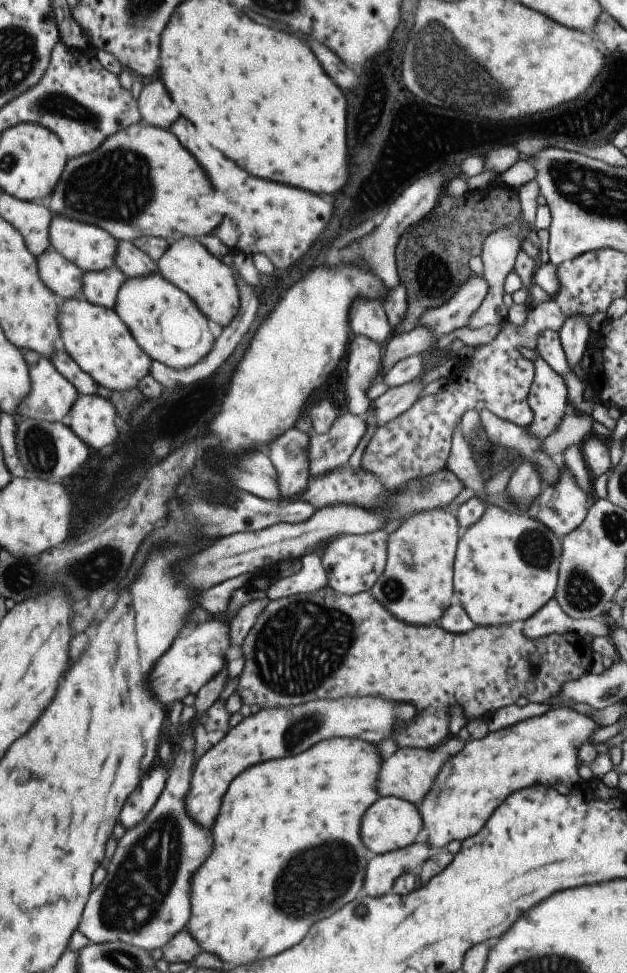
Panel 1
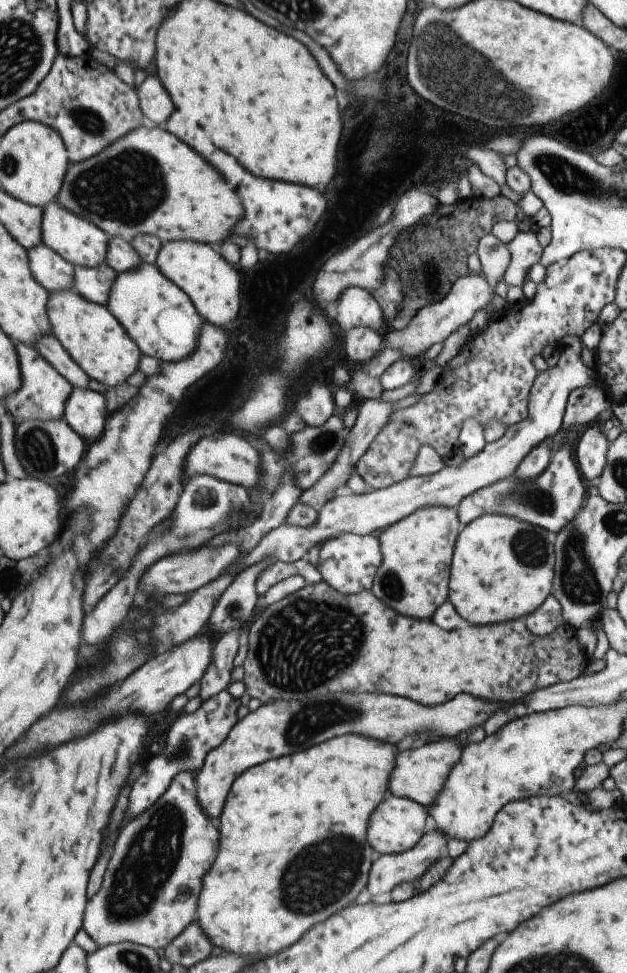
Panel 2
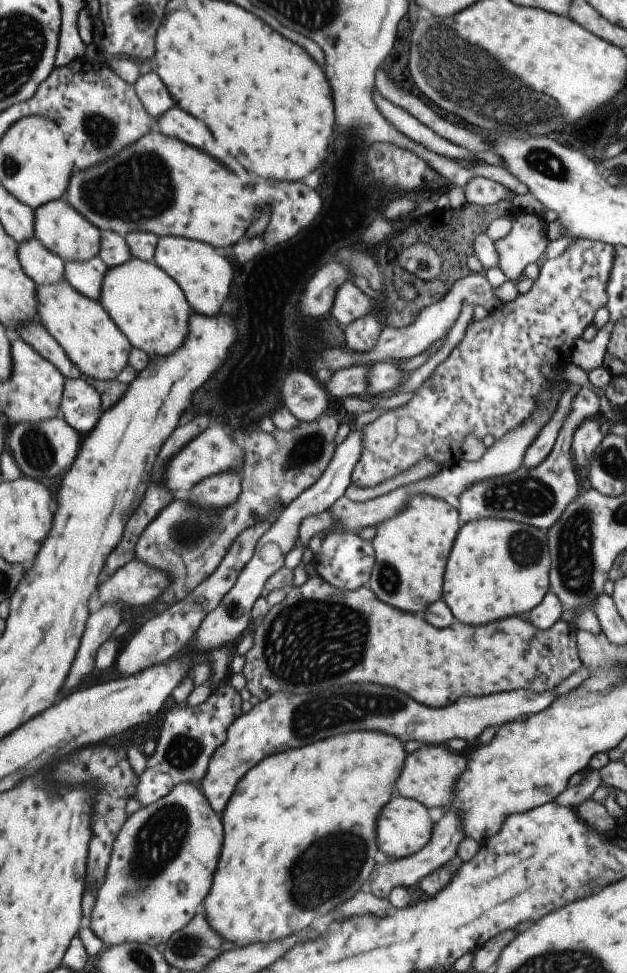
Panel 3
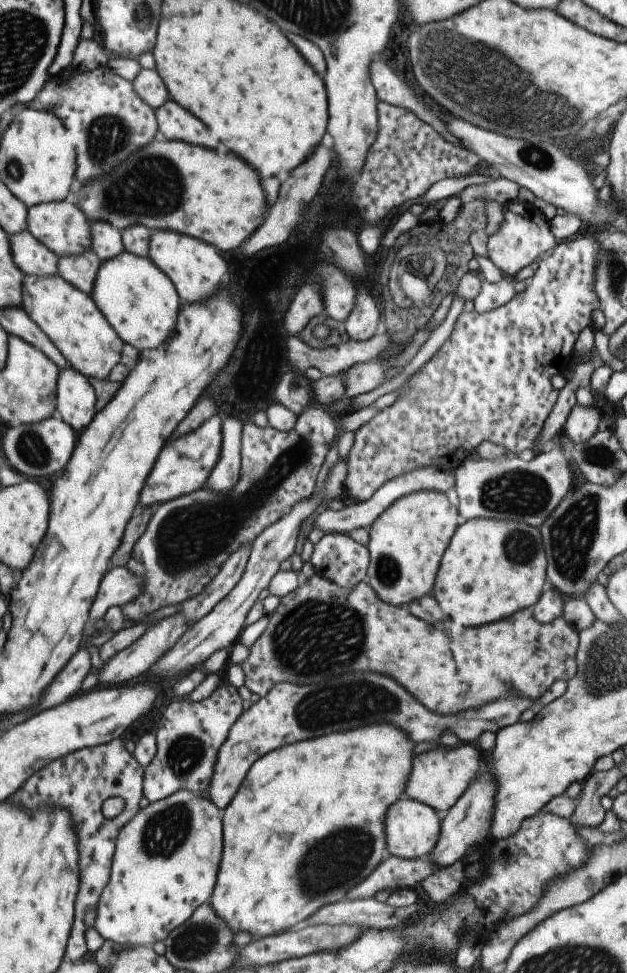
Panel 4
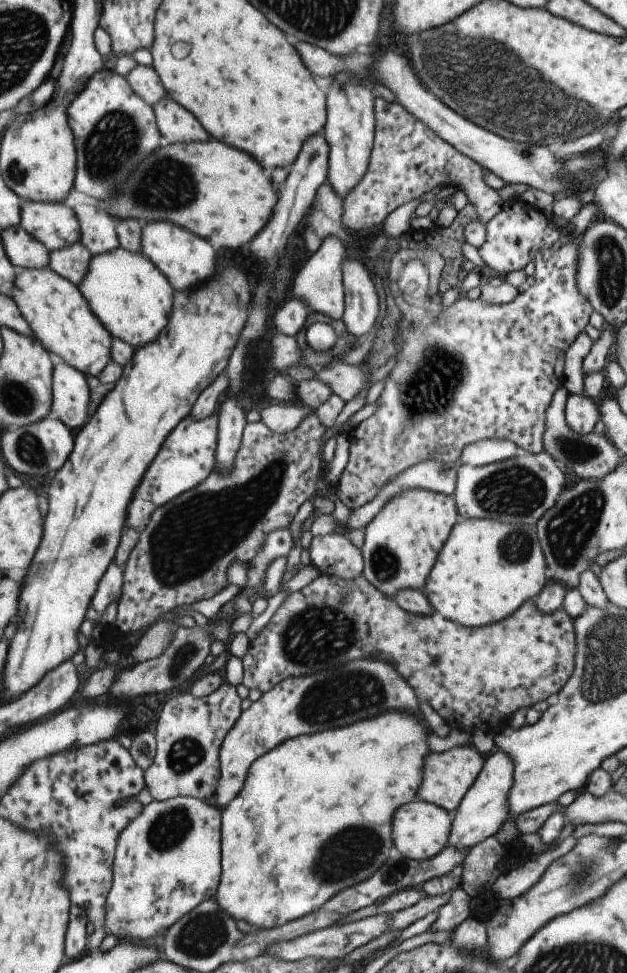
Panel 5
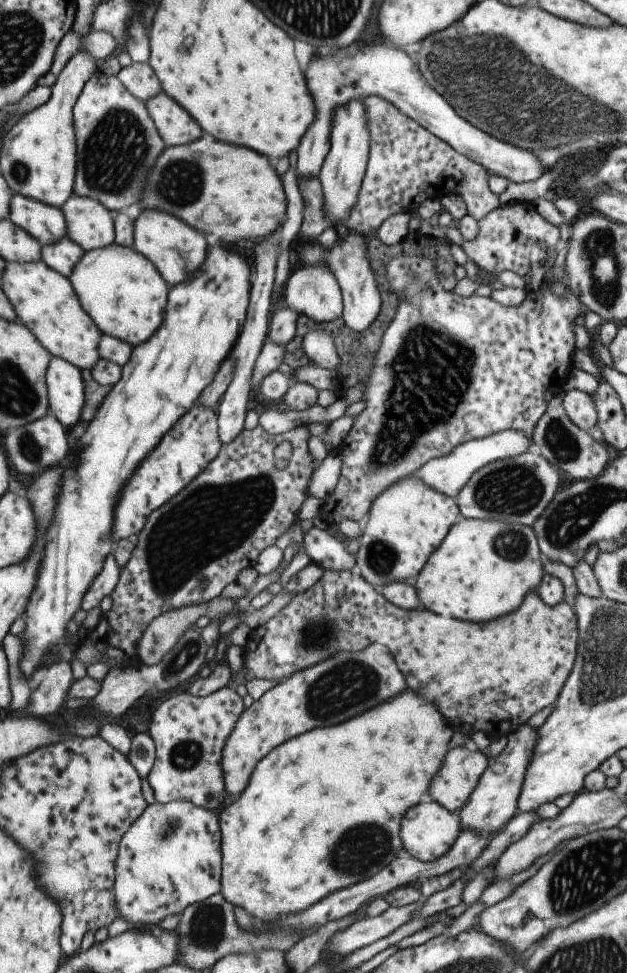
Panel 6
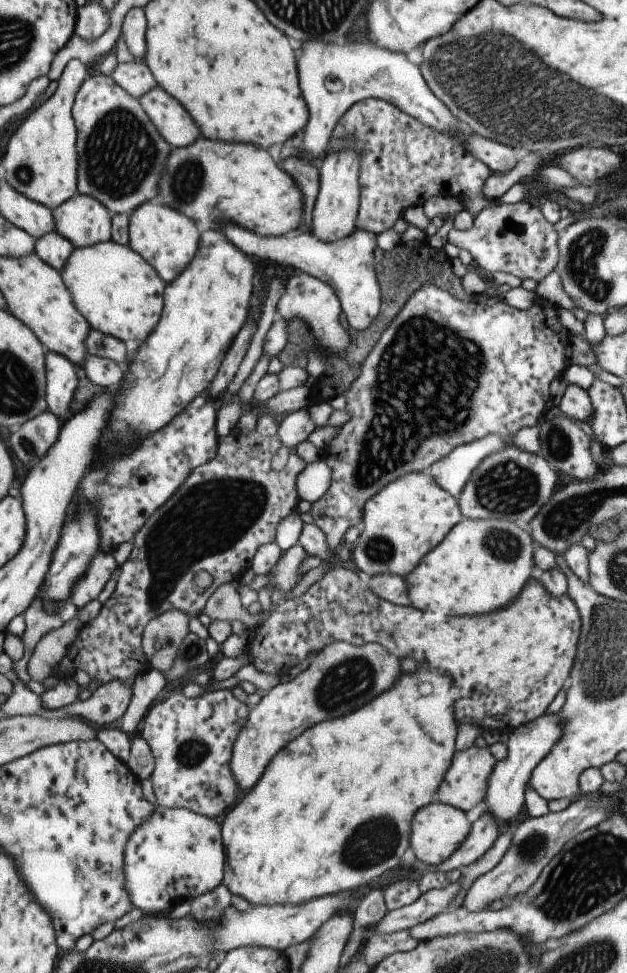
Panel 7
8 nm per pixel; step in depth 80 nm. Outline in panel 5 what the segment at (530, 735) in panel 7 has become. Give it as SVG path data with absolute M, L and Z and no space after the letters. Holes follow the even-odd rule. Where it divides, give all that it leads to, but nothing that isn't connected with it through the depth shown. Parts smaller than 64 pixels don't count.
M496 747L493 752L484 756L479 774L457 805L455 818L451 821L447 845L460 851L497 834L508 819L507 795L513 781L514 762L507 753Z

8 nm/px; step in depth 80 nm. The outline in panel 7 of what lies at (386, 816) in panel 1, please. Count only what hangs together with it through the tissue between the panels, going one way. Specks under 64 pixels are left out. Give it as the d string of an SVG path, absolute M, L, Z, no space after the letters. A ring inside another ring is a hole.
M443 803L425 805L414 814L411 821L409 844L417 860L431 867L440 865L453 854L465 840L470 832L471 823L465 817L465 813L454 806Z

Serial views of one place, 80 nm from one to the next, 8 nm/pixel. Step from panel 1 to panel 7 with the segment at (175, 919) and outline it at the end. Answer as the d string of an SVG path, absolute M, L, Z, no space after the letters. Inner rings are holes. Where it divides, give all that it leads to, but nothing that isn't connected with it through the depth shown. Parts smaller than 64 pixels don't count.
M155 804L147 822L138 826L124 850L124 887L130 896L132 907L140 908L144 915L167 916L177 904L187 903L199 894L213 890L221 882L223 874L224 854L221 839L219 821L184 808L170 809Z

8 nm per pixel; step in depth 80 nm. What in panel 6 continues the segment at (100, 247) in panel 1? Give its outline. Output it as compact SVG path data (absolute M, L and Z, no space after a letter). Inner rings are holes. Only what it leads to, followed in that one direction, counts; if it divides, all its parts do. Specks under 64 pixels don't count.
M14 193L10 219L43 244L55 244L68 236L62 208Z

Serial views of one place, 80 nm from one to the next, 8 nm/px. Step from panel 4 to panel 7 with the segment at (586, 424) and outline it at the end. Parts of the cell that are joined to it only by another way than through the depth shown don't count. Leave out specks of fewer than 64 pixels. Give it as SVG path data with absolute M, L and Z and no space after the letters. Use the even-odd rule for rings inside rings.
M564 383L560 403L557 407L563 415L575 420L582 427L588 421L592 411L586 389L573 383Z

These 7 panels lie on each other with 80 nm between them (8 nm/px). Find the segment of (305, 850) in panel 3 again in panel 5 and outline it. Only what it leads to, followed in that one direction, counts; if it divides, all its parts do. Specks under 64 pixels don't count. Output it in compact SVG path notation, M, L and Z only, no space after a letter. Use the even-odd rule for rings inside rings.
M389 710L379 716L373 716L373 718L343 726L343 728L291 738L291 740L275 746L275 750L268 750L256 758L252 762L253 766L250 766L247 771L247 778L245 778L241 792L236 794L235 798L224 807L219 808L221 816L221 880L219 880L217 894L215 894L219 906L234 920L244 920L250 926L260 929L275 928L317 911L328 898L337 894L341 889L356 885L376 873L387 862L389 852L394 846L391 826L393 812L401 804L407 804L418 792L423 760L429 754L425 740L427 740L427 726L421 724L419 718L415 718L415 714L409 714L405 710Z

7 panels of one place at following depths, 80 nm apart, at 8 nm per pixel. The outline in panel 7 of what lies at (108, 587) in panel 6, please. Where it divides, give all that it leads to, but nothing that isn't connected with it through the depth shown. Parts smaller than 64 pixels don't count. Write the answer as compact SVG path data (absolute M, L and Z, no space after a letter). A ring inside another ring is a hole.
M99 551L94 559L90 560L90 565L87 565L86 573L83 573L73 587L70 601L81 608L90 600L95 599L115 570L117 570L117 566L111 554Z

